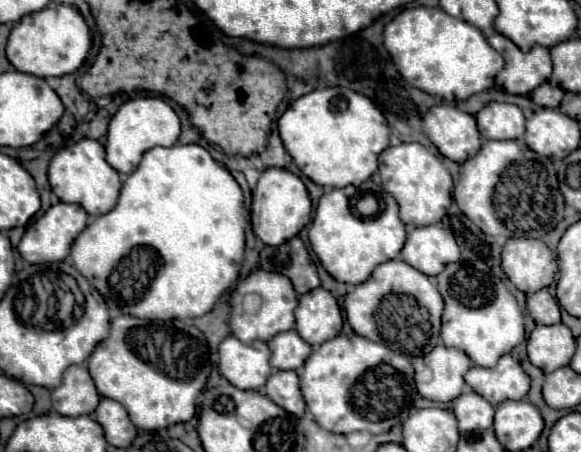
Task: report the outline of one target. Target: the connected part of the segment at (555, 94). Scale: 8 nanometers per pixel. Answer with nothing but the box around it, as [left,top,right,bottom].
[530,83,564,109]

